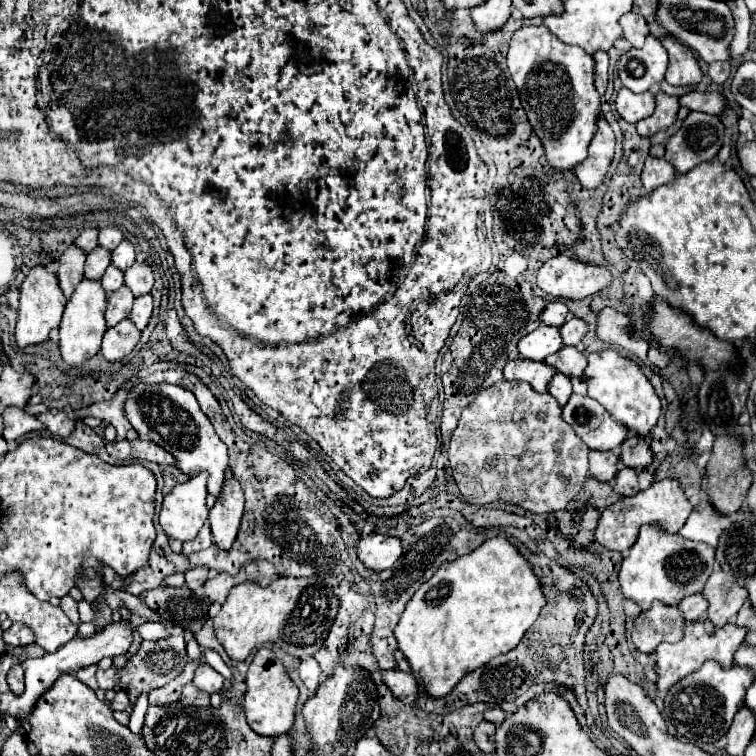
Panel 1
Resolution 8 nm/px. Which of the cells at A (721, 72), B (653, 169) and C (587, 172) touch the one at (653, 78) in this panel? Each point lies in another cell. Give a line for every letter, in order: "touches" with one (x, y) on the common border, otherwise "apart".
A: apart
B: apart
C: apart

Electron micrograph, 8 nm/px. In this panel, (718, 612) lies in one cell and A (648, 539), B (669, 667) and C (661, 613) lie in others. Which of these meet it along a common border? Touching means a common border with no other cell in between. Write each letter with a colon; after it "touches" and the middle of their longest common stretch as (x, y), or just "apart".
A: touches (707, 579)
B: touches (717, 625)
C: apart

